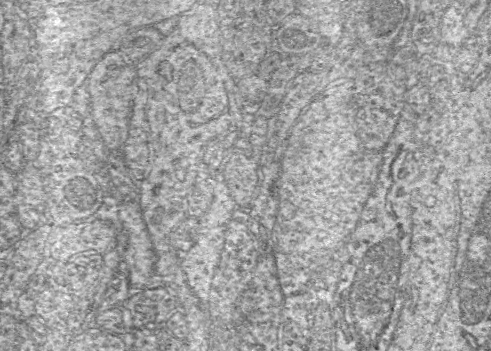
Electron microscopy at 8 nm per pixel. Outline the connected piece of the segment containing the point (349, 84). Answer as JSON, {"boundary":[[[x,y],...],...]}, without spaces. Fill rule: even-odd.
{"boundary":[[[341,80],[330,85],[309,104],[289,134],[282,158],[283,175],[273,242],[273,256],[285,297],[306,290],[319,270],[348,243],[376,186],[382,153],[373,153],[364,147],[358,134],[356,114],[355,80]]]}

